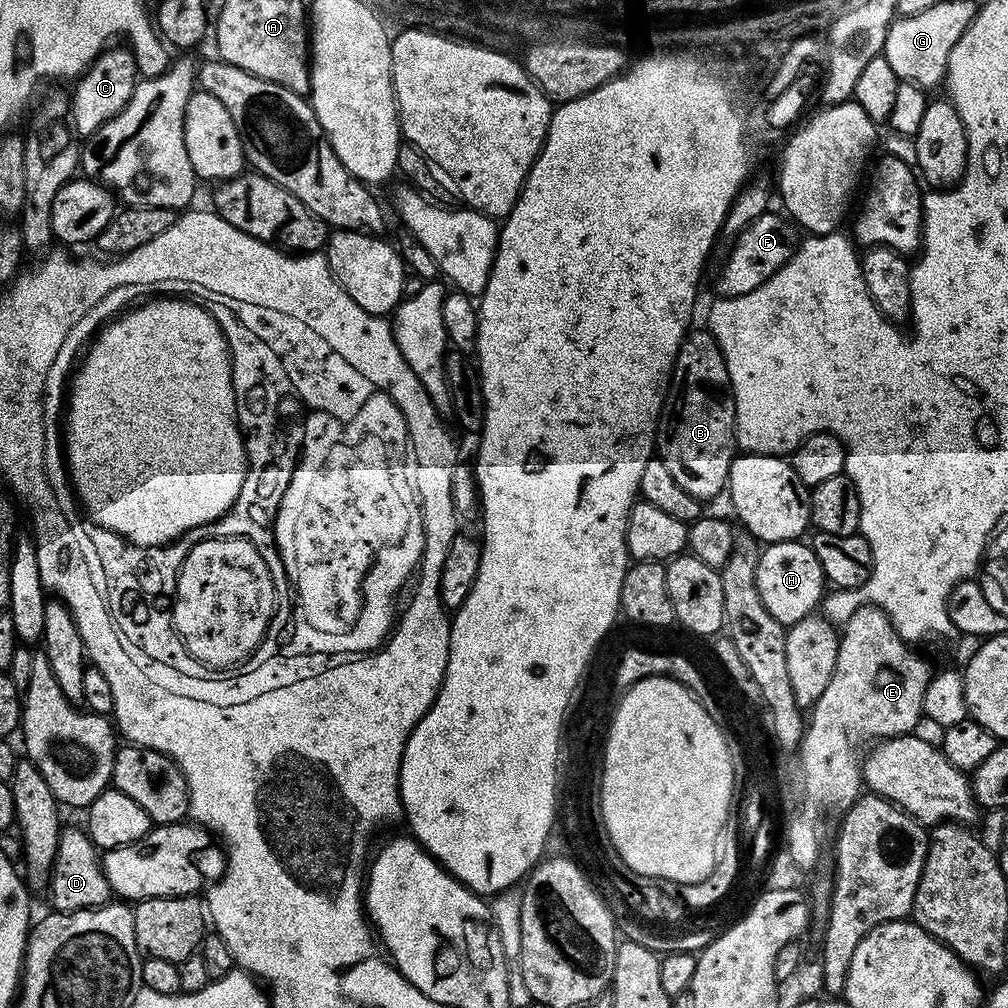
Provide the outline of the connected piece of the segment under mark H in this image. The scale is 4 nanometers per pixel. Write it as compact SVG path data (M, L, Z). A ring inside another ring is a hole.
M800 538L769 544L761 551L756 584L762 605L778 623L785 626L797 624L802 622L802 618L813 615L821 607L826 595L822 566L814 554L811 543Z

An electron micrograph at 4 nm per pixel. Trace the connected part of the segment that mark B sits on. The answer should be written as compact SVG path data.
M693 329L684 337L684 342L675 358L668 393L657 424L656 452L658 458L673 475L674 482L698 502L710 500L720 492L722 494L727 487L729 468L738 448L735 424L736 402L724 355L709 329Z

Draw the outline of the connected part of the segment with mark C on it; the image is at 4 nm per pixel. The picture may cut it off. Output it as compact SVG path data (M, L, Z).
M109 46L97 56L96 61L80 73L70 95L70 127L77 137L92 136L110 118L117 116L130 102L138 83L136 59L127 47Z

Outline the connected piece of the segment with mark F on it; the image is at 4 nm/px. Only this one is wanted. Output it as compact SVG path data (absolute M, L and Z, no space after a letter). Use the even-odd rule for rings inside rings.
M769 210L762 213L746 230L735 237L732 253L728 261L720 268L716 276L716 288L721 297L750 294L750 290L758 290L762 282L766 282L796 252L798 228L791 219L785 218L779 211Z

